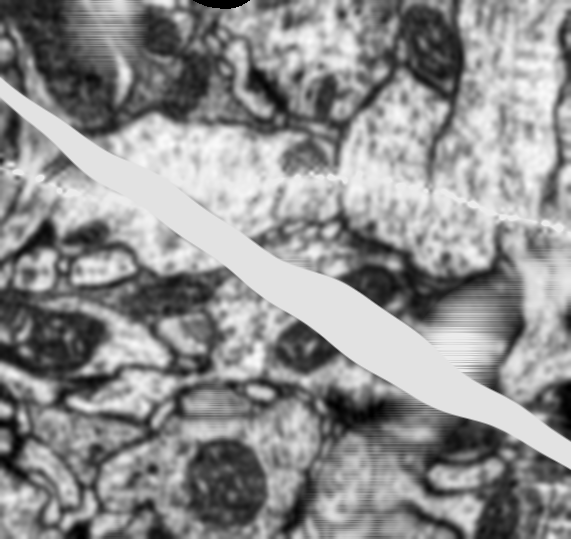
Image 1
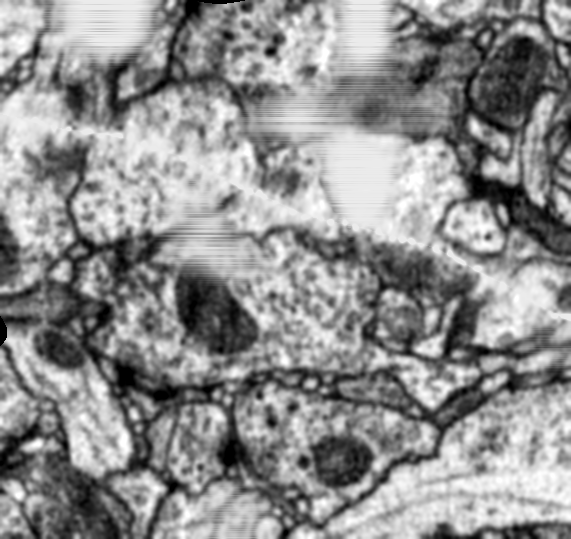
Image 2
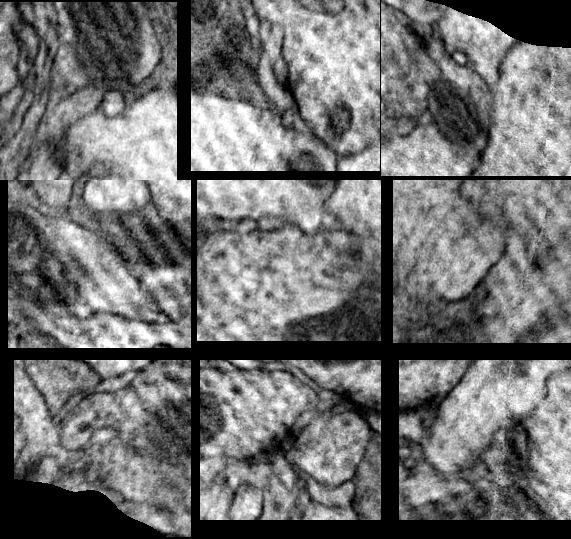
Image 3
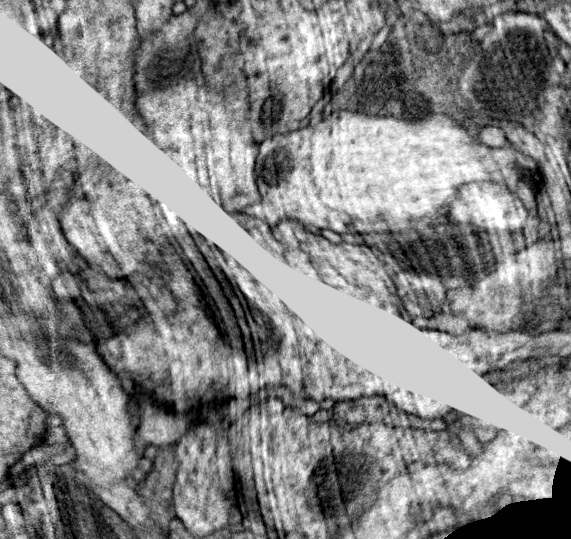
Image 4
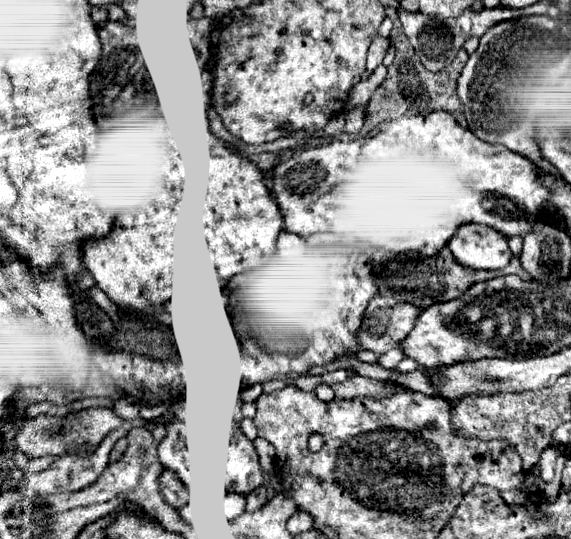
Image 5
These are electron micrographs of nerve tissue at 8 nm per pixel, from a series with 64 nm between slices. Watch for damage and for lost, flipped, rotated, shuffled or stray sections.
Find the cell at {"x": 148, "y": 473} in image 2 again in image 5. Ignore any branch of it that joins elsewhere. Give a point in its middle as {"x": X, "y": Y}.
{"x": 67, "y": 473}

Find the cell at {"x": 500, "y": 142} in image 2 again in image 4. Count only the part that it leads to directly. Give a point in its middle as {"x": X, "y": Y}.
{"x": 521, "y": 139}

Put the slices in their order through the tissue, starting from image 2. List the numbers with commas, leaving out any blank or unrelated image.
2, 4, 3, 1, 5

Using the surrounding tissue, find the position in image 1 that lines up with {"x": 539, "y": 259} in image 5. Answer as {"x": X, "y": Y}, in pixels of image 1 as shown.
{"x": 39, "y": 284}

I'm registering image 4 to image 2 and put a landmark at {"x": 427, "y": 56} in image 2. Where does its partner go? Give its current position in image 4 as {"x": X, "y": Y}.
{"x": 429, "y": 45}

